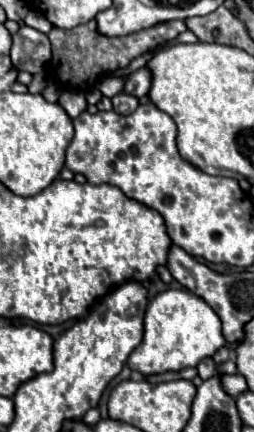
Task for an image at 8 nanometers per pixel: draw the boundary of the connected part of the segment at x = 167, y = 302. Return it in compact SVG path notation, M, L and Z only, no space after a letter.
M166 290L148 304L144 316L144 340L132 350L128 366L146 376L168 370L176 372L188 366L198 366L200 360L210 358L224 344L220 318L200 296L188 290Z

